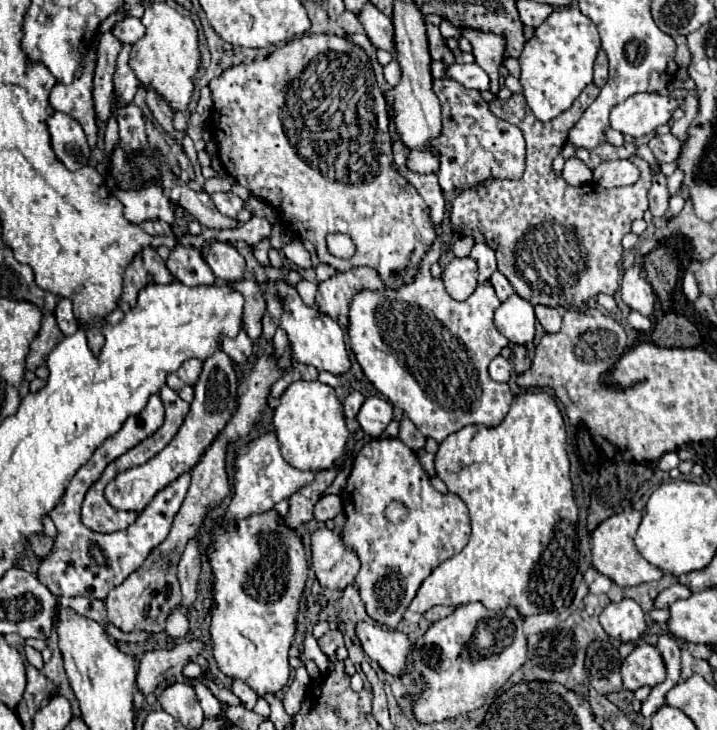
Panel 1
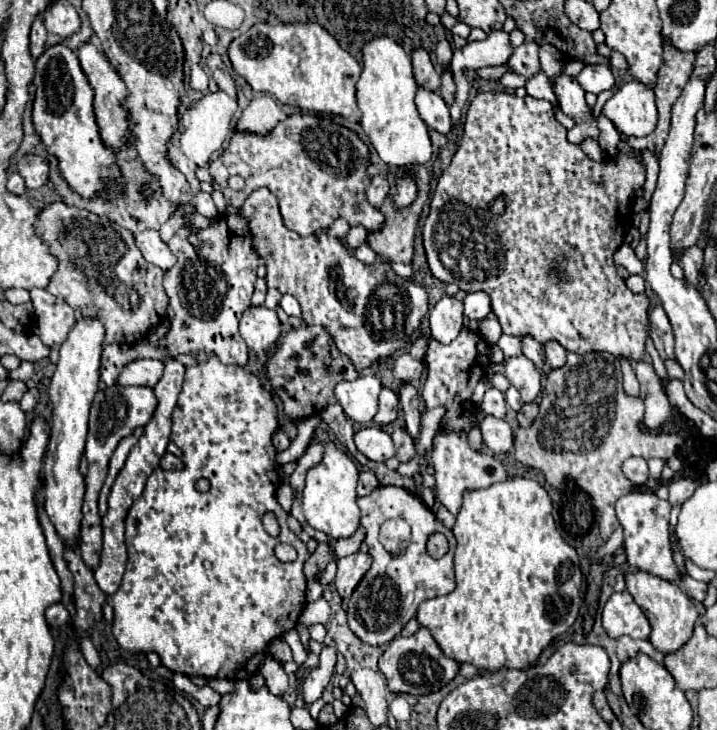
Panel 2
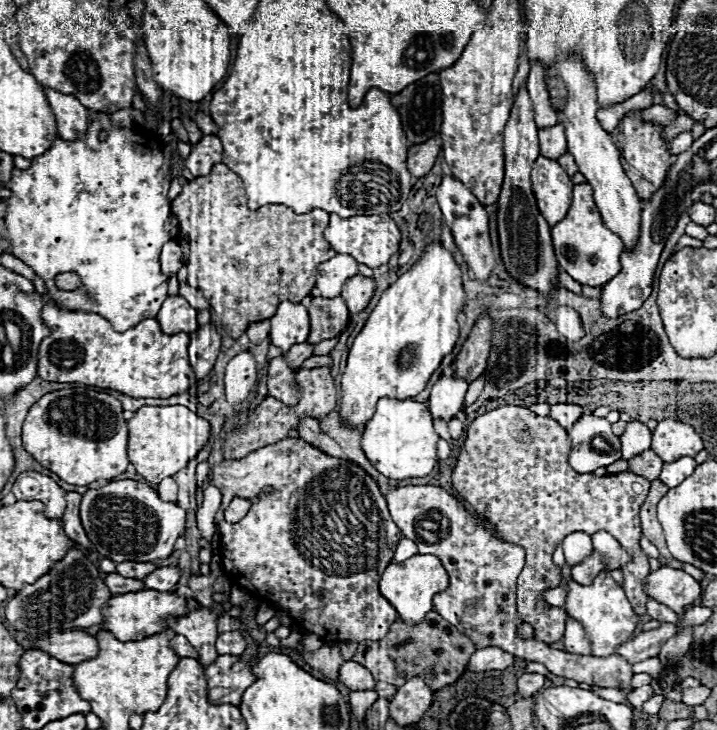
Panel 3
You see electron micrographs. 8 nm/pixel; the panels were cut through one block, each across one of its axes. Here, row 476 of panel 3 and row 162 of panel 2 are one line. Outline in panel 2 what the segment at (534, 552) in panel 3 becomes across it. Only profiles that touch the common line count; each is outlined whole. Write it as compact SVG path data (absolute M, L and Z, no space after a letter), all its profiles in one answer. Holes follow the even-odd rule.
M480 92L470 102L466 120L464 120L464 134L460 140L460 146L452 158L452 164L442 172L438 186L432 196L430 214L424 222L424 248L428 256L428 264L432 274L442 282L452 282L464 292L476 292L484 290L492 300L492 312L496 314L498 322L502 324L504 334L512 336L526 336L532 334L538 342L556 340L562 344L568 352L584 354L584 352L610 352L614 356L626 356L630 360L642 360L644 358L644 342L648 336L648 298L646 294L634 294L628 290L624 280L616 274L616 266L612 262L612 254L620 248L624 242L624 236L632 224L634 218L634 192L644 186L646 180L646 166L640 158L640 152L618 152L614 158L604 158L604 162L590 160L580 146L570 144L566 140L566 128L554 118L552 104L548 100L538 100L532 96L518 98L514 94L506 92ZM472 218L482 218L484 232L472 226Z

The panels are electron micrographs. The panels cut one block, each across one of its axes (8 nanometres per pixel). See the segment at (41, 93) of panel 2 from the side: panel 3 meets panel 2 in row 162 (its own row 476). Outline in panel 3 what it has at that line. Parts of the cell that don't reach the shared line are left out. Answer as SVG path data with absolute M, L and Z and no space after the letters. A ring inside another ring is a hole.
M78 386L78 388L68 388L68 390L58 390L42 396L28 412L24 428L22 428L22 442L24 448L48 470L56 472L64 482L74 484L74 486L88 486L96 480L112 480L120 474L126 472L128 454L128 428L126 420L122 416L122 404L106 394L98 392L88 386Z

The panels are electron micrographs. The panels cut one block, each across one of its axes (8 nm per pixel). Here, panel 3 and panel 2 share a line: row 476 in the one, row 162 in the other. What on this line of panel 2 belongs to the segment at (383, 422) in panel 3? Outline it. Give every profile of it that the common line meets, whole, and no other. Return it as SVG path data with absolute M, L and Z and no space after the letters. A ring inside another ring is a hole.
M378 36L362 46L362 74L356 88L358 106L362 110L360 124L386 164L402 168L404 164L430 160L432 142L428 136L428 126L420 118L414 104L418 84L412 74L412 62L396 40L390 36Z

